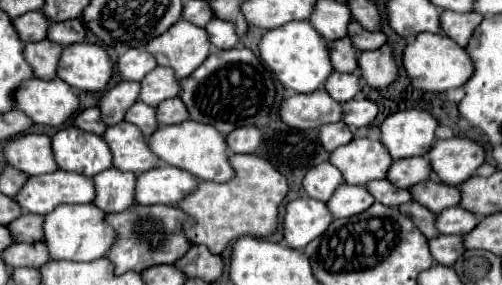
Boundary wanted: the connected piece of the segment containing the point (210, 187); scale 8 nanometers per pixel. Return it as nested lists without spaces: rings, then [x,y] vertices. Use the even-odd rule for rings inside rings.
[[[232,155],[230,163],[236,169],[234,179],[230,179],[226,183],[200,181],[198,189],[178,205],[182,211],[186,211],[190,217],[196,219],[196,225],[186,229],[188,241],[194,243],[194,245],[206,245],[216,255],[220,255],[226,247],[230,247],[236,239],[240,239],[244,235],[250,235],[250,237],[270,237],[270,235],[274,235],[278,231],[280,203],[284,201],[284,197],[290,191],[284,175],[280,171],[276,171],[276,167],[272,167],[272,163],[268,163],[266,159],[262,159],[258,155]]]

